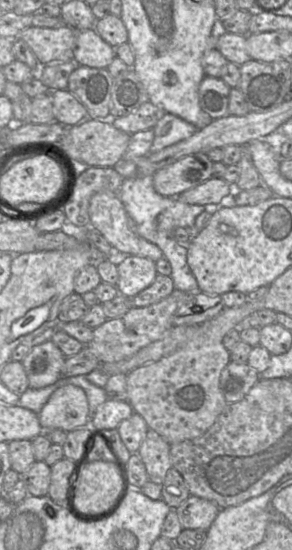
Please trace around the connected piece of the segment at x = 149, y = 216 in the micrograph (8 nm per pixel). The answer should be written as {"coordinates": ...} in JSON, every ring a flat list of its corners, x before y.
{"coordinates":[[151,175,124,179,118,196,128,216,135,222,136,232,144,239,157,245,171,264,170,277,173,280,174,288,186,293,198,291,197,280,187,262,188,244,178,243,174,237,174,230,178,227,194,228,196,217,209,207,187,204,177,197,158,194,154,189,153,176]]}

